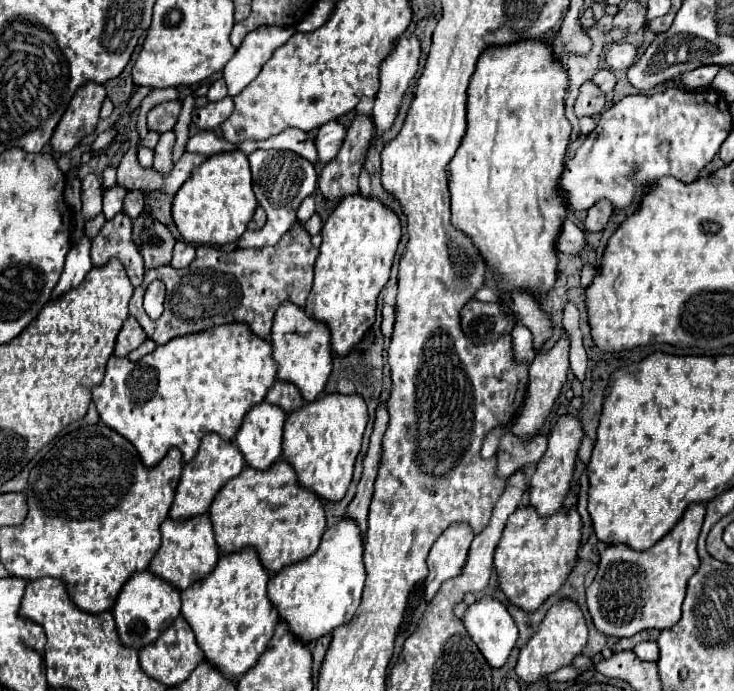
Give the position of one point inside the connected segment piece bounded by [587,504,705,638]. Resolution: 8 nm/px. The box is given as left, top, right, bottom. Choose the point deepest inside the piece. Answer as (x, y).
(613, 598)

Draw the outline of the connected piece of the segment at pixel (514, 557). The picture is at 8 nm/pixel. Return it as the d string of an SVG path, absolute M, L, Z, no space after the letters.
M533 506L517 508L503 530L503 536L495 550L495 568L499 574L499 586L503 594L515 606L533 612L551 594L559 590L577 562L577 550L581 546L583 520L577 506L569 510L561 508L553 516L539 516Z

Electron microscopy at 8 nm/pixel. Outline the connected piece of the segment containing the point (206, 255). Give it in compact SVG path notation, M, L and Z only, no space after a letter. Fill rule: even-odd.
M295 220L291 230L283 234L275 246L263 250L237 248L227 254L211 246L201 246L197 248L197 258L183 270L169 264L147 270L143 284L135 290L129 302L129 314L157 344L227 322L247 322L259 338L267 340L271 336L273 316L281 302L291 300L297 306L305 306L311 292L315 258L317 248L311 246L311 236L307 236L301 220ZM153 280L163 280L167 286L165 312L159 320L151 320L143 310L143 294Z

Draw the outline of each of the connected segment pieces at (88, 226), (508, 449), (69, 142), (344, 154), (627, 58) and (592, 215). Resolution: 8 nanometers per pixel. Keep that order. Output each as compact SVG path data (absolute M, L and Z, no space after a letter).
M97 214L95 218L85 220L85 234L87 234L87 238L95 238L97 230L100 230L103 224L105 224L105 216L103 214Z
M506 434L499 443L499 476L509 478L515 472L519 472L521 468L535 464L545 453L548 446L546 436L537 435L530 440L521 440L513 434Z
M87 82L87 86L81 86L75 92L75 98L71 98L51 138L51 146L55 152L69 152L85 136L93 134L99 120L99 108L105 96L105 86L97 82Z
M357 114L347 128L347 136L335 160L331 160L321 176L319 190L329 200L339 200L347 194L357 194L357 178L365 162L365 152L373 138L373 120L369 114Z
M621 42L621 44L613 44L611 50L607 50L607 64L611 68L623 68L627 70L629 66L633 66L639 58L639 48L635 44L629 42Z
M597 202L595 206L591 206L591 208L587 210L587 218L585 218L585 230L587 230L587 232L603 230L611 214L613 214L613 206L611 206L609 202Z

